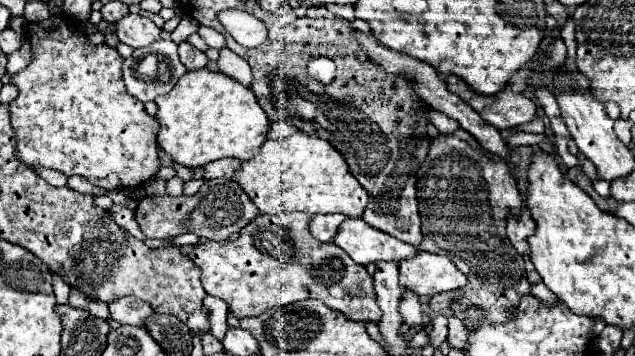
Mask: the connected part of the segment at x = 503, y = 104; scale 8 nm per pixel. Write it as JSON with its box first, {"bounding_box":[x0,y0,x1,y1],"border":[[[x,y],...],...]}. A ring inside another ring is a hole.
{"bounding_box":[445,75,537,131],"border":[[[447,75],[445,85],[449,91],[457,93],[473,111],[477,111],[485,123],[499,131],[533,121],[537,115],[537,105],[521,93],[513,93],[511,87],[505,87],[497,95],[479,95],[455,75]]]}

